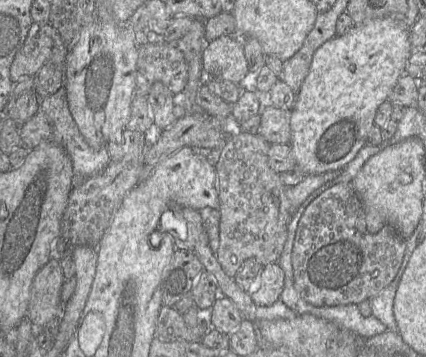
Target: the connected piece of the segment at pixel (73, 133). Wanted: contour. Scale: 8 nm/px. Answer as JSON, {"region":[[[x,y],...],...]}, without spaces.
{"region":[[[64,87],[41,100],[37,113],[19,126],[19,133],[23,145],[29,150],[44,141],[53,142],[61,146],[72,161],[74,175],[85,177],[86,179],[99,174],[111,162],[106,147],[94,149],[85,141],[69,110],[67,93]]]}

